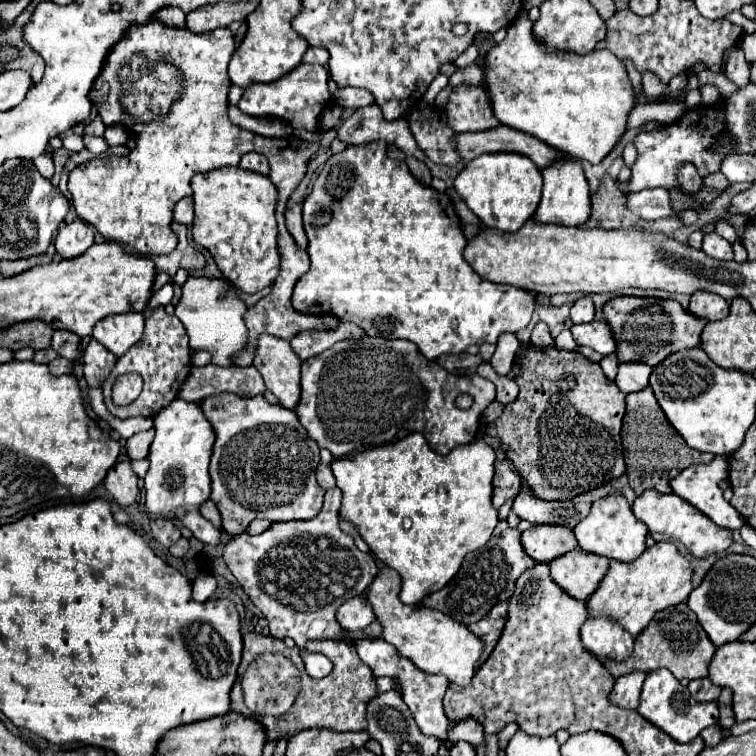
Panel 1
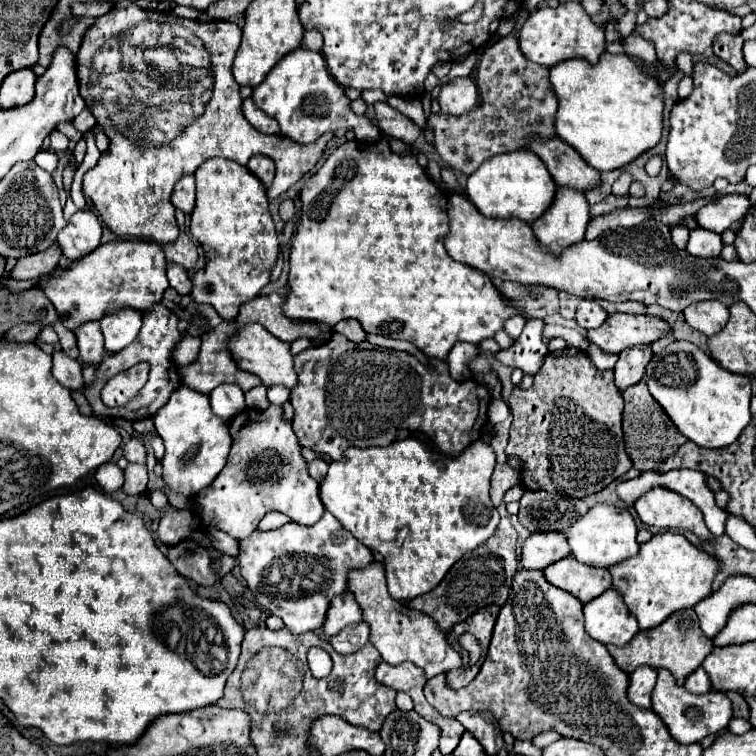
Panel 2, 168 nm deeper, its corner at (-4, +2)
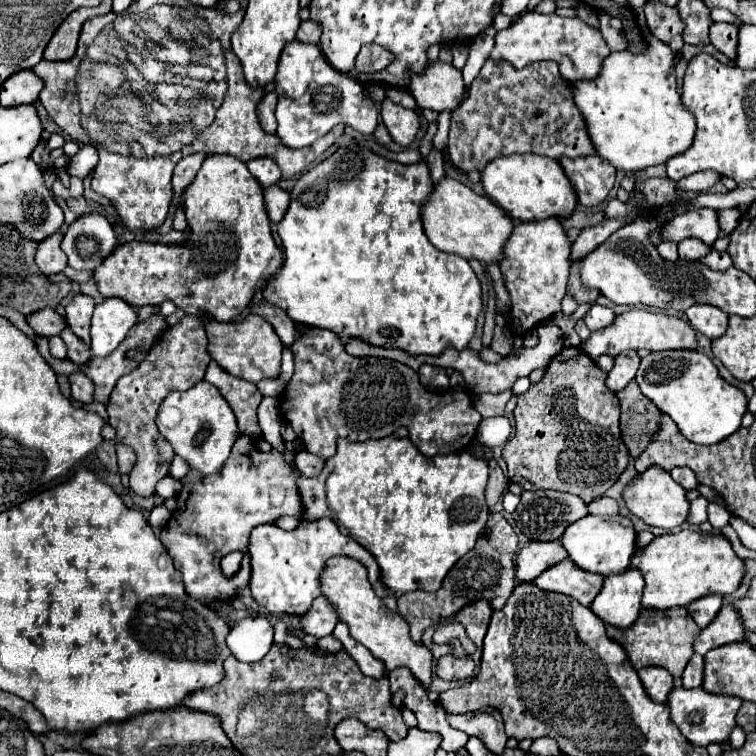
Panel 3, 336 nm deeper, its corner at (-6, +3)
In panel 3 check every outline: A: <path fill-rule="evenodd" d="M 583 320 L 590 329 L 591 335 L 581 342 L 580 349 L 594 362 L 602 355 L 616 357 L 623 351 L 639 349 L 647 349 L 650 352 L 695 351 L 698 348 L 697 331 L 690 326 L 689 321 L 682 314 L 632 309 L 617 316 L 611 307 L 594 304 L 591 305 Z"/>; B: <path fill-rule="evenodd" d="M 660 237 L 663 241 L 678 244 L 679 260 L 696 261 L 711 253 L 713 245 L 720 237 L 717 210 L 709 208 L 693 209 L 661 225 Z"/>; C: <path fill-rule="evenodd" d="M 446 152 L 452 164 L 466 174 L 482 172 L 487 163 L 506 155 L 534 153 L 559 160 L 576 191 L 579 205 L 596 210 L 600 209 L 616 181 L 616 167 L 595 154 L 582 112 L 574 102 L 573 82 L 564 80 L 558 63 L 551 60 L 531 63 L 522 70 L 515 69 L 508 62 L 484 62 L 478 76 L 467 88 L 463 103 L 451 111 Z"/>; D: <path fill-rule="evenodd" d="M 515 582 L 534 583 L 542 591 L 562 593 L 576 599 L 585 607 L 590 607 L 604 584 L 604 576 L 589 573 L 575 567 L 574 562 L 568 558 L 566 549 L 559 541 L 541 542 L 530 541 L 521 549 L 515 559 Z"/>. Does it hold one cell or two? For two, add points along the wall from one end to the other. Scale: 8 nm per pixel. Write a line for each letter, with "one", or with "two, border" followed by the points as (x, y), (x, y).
A: two, border (617, 316), (607, 326), (591, 332)
B: two, border (676, 243), (686, 237), (690, 237), (697, 238), (710, 246)
C: two, border (595, 154), (578, 156), (576, 158), (563, 155), (558, 159)
D: two, border (567, 558), (546, 568), (533, 582)

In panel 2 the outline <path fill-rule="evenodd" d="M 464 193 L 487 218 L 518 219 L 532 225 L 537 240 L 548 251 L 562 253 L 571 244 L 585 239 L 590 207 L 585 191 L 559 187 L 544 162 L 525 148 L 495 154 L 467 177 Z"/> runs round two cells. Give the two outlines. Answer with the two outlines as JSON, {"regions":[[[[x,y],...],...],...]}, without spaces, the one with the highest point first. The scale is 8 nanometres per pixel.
{"regions":[[[[525,148],[495,154],[467,177],[464,193],[487,218],[518,219],[532,224],[554,201],[558,186],[544,162]]],[[[556,187],[554,201],[534,222],[532,231],[537,240],[544,245],[548,251],[555,254],[562,253],[571,244],[577,244],[585,239],[586,230],[590,222],[590,207],[586,199],[585,191],[575,191],[570,187]]]]}

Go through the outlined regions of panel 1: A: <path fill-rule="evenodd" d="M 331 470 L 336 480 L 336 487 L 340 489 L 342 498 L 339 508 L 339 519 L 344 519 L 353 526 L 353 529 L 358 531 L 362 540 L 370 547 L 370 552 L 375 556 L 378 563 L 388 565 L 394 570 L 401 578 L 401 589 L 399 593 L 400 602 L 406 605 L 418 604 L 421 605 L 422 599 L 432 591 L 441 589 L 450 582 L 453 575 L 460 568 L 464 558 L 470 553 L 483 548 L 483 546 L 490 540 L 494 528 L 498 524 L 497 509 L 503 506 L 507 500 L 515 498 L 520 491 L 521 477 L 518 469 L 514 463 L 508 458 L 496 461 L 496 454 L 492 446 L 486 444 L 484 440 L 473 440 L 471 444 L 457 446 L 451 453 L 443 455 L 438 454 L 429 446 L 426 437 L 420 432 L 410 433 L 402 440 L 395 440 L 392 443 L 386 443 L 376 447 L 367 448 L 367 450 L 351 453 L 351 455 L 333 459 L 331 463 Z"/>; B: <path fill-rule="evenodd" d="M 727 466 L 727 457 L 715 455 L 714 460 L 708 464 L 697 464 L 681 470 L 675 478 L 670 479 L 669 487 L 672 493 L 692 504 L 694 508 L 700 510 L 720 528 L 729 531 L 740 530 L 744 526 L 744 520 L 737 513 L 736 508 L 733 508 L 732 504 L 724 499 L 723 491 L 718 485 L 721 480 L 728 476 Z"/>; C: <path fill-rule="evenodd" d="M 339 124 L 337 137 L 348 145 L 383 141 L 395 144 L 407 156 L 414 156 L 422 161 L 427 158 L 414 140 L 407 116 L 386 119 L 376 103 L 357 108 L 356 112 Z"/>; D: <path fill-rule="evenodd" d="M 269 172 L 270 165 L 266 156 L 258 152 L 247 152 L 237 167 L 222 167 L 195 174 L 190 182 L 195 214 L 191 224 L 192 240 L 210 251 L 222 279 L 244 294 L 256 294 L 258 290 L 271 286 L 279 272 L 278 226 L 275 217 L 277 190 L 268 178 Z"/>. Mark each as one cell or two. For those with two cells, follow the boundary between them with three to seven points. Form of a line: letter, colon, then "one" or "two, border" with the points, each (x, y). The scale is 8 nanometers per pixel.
A: two, border (495, 460), (491, 479), (491, 503), (497, 508)
B: one
C: one
D: two, border (237, 166), (252, 171), (267, 176)

